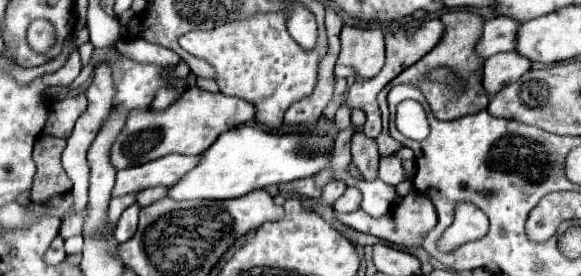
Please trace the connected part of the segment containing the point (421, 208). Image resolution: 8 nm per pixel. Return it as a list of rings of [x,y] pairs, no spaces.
[[[410,192],[408,196],[404,196],[396,206],[394,206],[394,212],[388,212],[380,218],[374,218],[370,214],[366,214],[364,210],[356,210],[356,212],[336,212],[334,210],[334,218],[358,232],[364,232],[364,234],[372,234],[380,240],[386,240],[386,242],[392,242],[392,244],[398,244],[398,246],[406,246],[406,248],[416,248],[416,246],[422,246],[422,238],[436,226],[436,210],[434,210],[434,204],[430,202],[430,198],[426,194],[420,194],[420,192]]]

